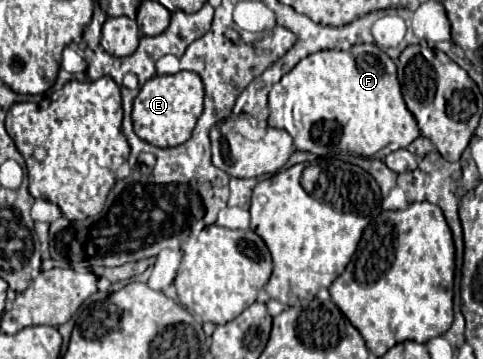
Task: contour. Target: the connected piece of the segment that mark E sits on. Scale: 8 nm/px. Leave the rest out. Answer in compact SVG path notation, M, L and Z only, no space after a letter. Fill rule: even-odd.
M177 72L173 76L153 76L133 100L135 134L157 148L175 148L191 138L197 118L203 110L203 82L195 72Z

